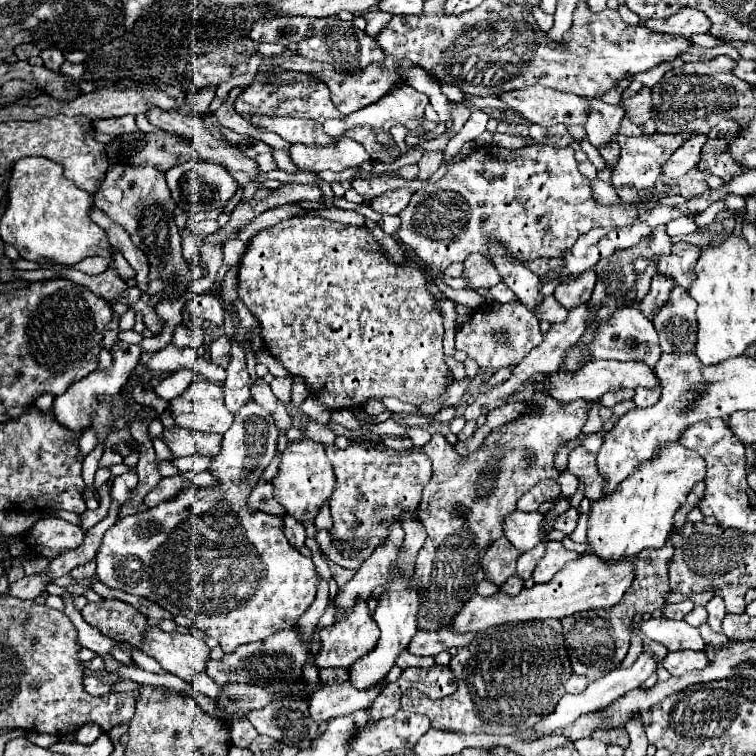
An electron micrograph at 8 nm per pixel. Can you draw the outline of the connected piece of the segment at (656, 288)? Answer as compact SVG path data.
M655 275L653 281L651 281L651 289L649 289L649 293L647 293L645 299L641 301L641 307L639 307L641 313L643 313L647 319L653 319L655 311L659 311L659 309L667 303L669 293L671 293L673 287L675 287L675 281L673 281L673 279Z

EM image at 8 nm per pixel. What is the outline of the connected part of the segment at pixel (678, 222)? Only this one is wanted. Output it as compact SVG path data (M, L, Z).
M683 216L681 218L669 222L666 225L666 232L670 237L676 237L680 235L687 235L697 230L700 230L701 228L706 227L707 226L705 227L697 226L694 217Z

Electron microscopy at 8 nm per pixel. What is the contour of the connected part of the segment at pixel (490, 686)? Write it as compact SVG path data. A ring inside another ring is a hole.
M559 619L525 621L479 631L469 645L457 649L449 667L457 677L457 691L453 695L433 701L417 689L407 689L401 709L427 715L435 729L465 735L507 735L533 727L553 713L563 695L561 687L567 675L573 673Z

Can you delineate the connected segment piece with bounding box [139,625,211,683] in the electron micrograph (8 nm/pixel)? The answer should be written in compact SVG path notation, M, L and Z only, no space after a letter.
M155 625L145 633L145 641L139 649L157 659L163 671L177 675L187 683L193 683L193 679L205 671L205 663L211 653L201 639L195 639L189 633L165 633Z

